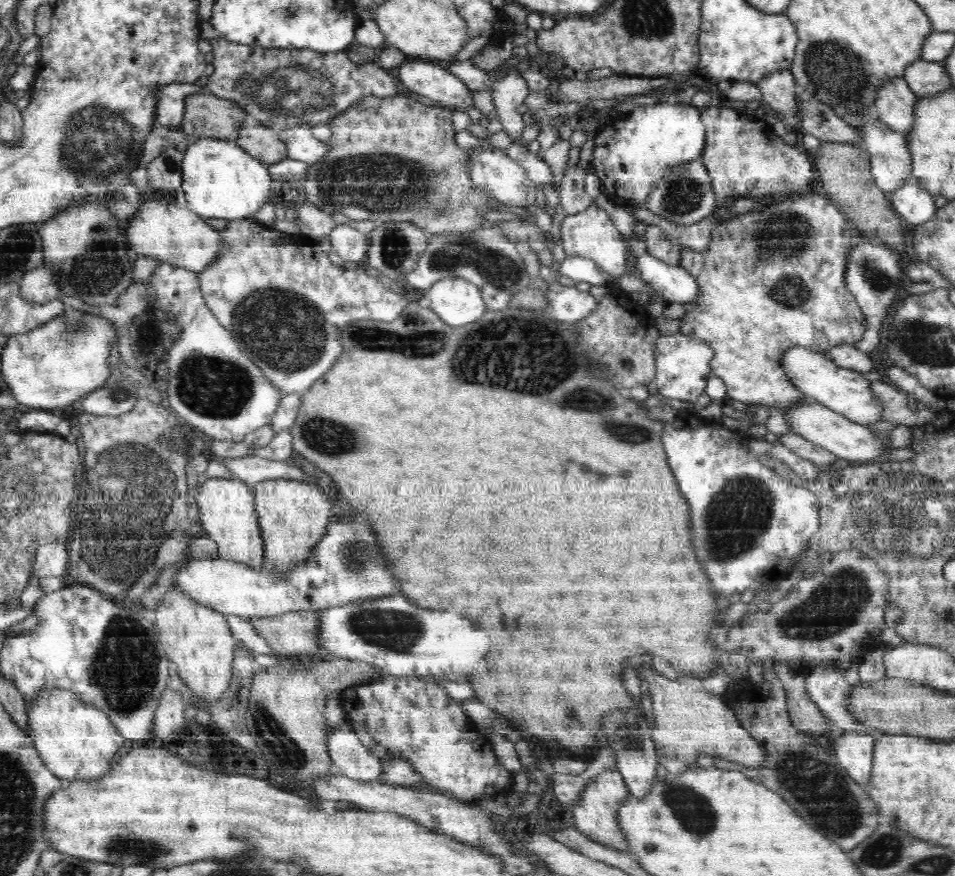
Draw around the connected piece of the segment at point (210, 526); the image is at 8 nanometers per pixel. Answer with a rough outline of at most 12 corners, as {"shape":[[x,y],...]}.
{"shape":[[204,478],[191,499],[219,558],[260,568],[253,487]]}

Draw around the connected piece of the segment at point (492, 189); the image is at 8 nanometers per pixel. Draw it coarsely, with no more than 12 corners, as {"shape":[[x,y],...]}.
{"shape":[[504,151],[471,152],[473,186],[508,206],[535,205],[539,185]]}

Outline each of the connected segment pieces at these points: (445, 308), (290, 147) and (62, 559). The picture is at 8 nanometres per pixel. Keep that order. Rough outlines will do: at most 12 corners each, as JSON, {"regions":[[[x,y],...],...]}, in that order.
{"regions":[[[440,279],[428,307],[450,326],[477,321],[487,309],[480,288]],[[310,125],[293,126],[279,134],[290,159],[307,164],[330,152],[318,142]],[[68,545],[38,547],[32,578],[65,576]]]}

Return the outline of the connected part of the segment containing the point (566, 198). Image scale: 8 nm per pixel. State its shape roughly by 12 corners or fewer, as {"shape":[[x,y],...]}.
{"shape":[[569,165],[559,184],[559,204],[568,215],[593,203],[584,189],[587,172]]}

